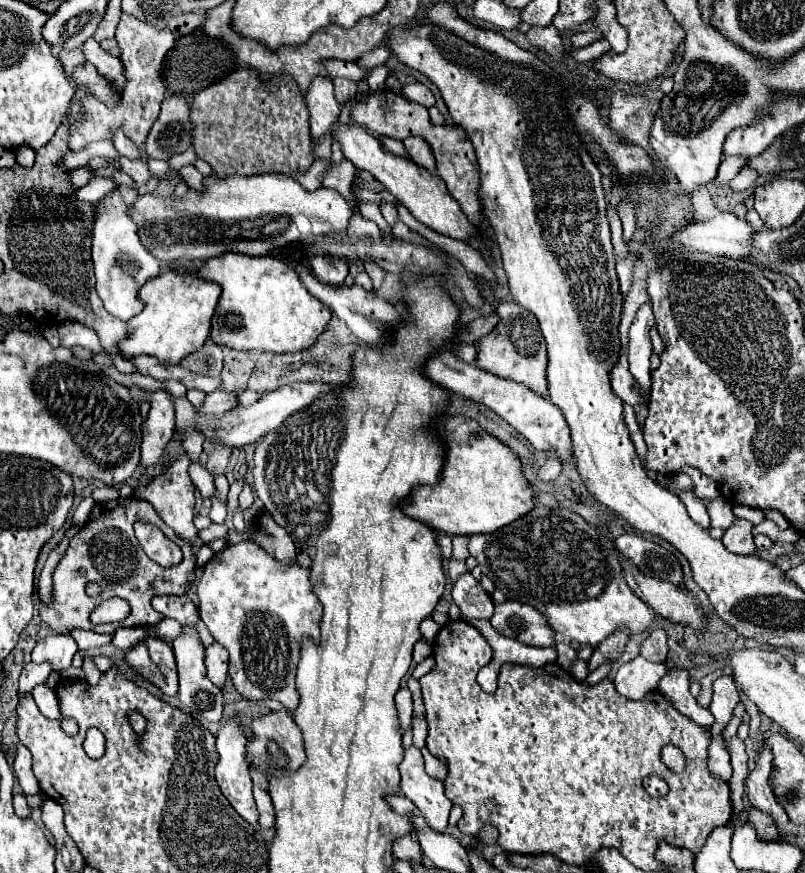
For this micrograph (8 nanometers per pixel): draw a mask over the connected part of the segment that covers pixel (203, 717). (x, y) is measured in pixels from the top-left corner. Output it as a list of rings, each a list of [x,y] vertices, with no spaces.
[[[186,627],[186,631],[174,639],[174,655],[178,661],[178,677],[180,677],[180,691],[178,699],[188,715],[198,721],[218,723],[222,719],[222,691],[208,679],[204,667],[204,647],[200,643],[200,635],[194,627]]]

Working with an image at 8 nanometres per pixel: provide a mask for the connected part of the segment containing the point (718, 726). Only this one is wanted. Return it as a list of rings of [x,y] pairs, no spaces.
[[[726,675],[718,677],[714,681],[714,697],[712,697],[712,703],[708,707],[712,711],[712,715],[716,717],[716,723],[712,725],[714,739],[720,737],[720,731],[730,721],[732,711],[734,711],[738,701],[740,701],[740,693],[738,693],[738,687],[736,687],[734,679],[726,677]]]

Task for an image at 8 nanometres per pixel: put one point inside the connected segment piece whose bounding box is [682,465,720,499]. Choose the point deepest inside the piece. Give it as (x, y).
(706, 488)

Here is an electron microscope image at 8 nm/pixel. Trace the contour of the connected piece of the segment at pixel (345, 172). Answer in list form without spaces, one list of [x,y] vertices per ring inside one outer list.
[[[342,159],[340,163],[332,163],[326,171],[322,186],[335,188],[344,196],[346,201],[350,201],[350,205],[358,205],[350,190],[354,179],[354,171],[356,171],[356,167],[348,159]]]

